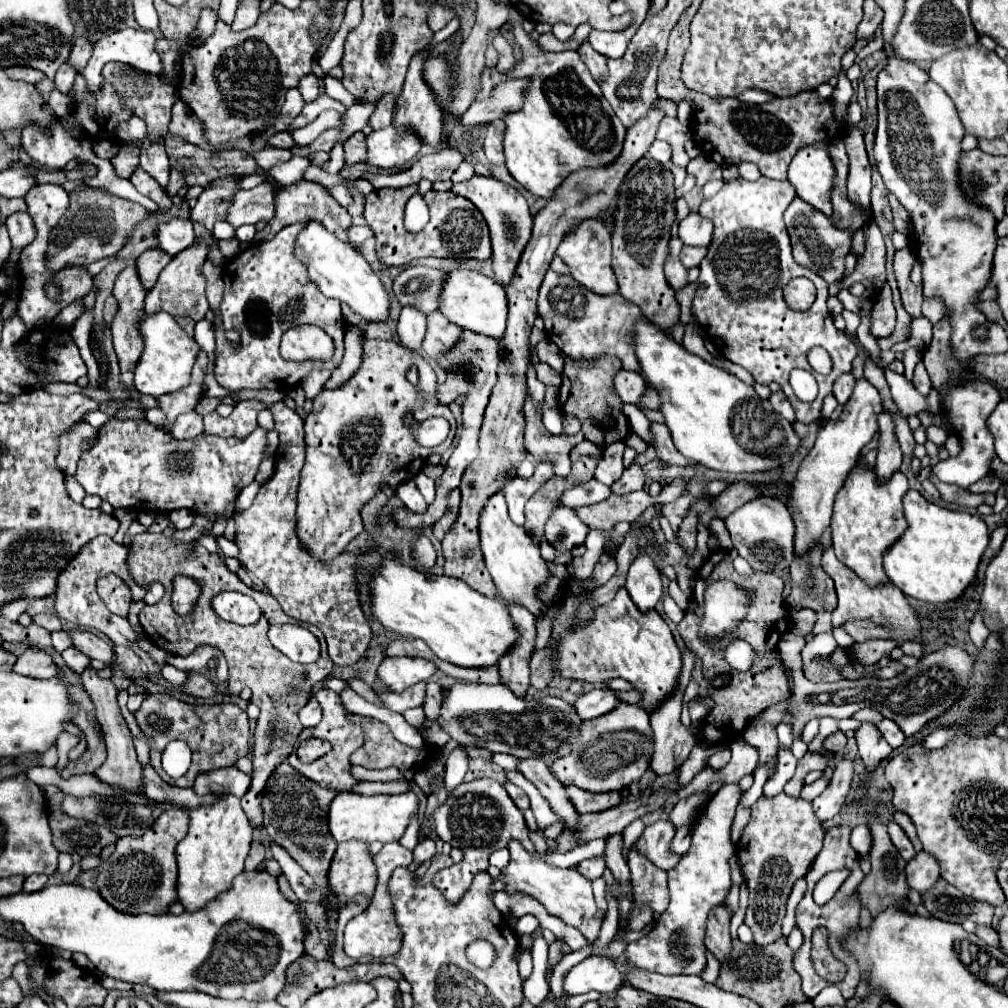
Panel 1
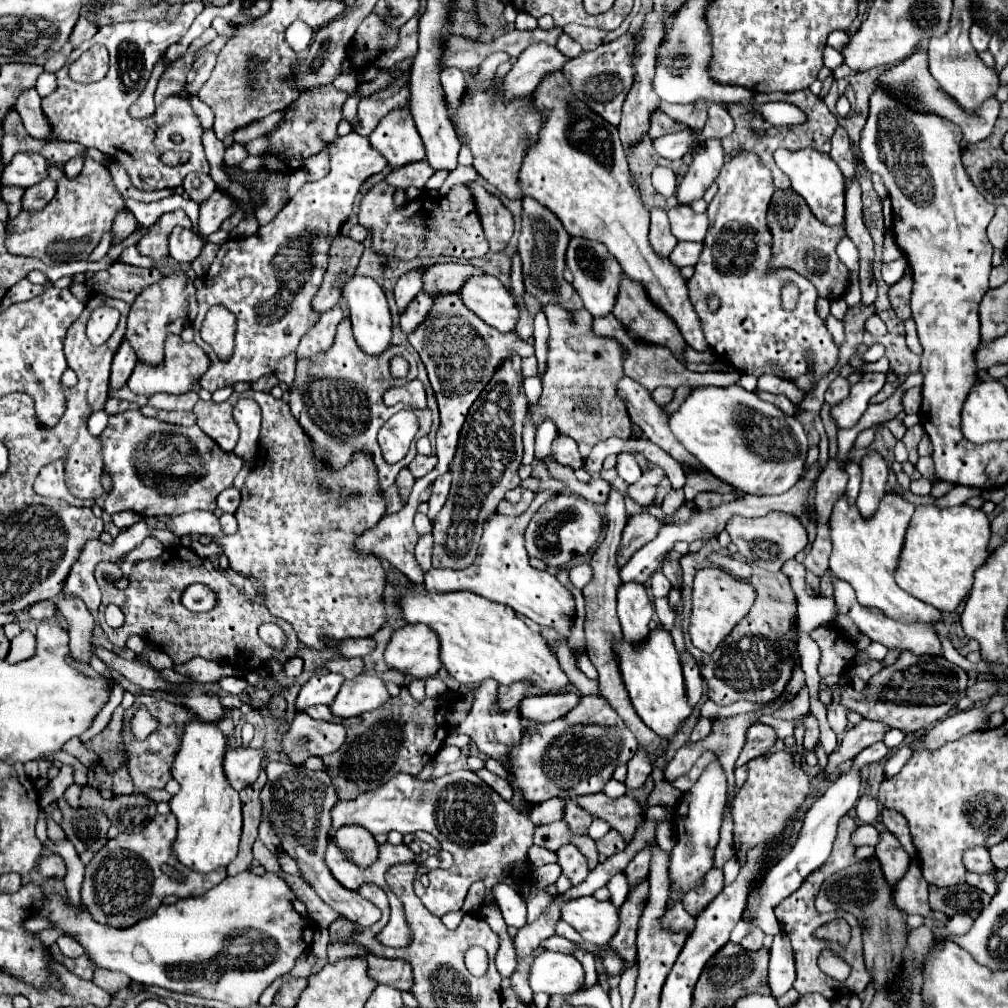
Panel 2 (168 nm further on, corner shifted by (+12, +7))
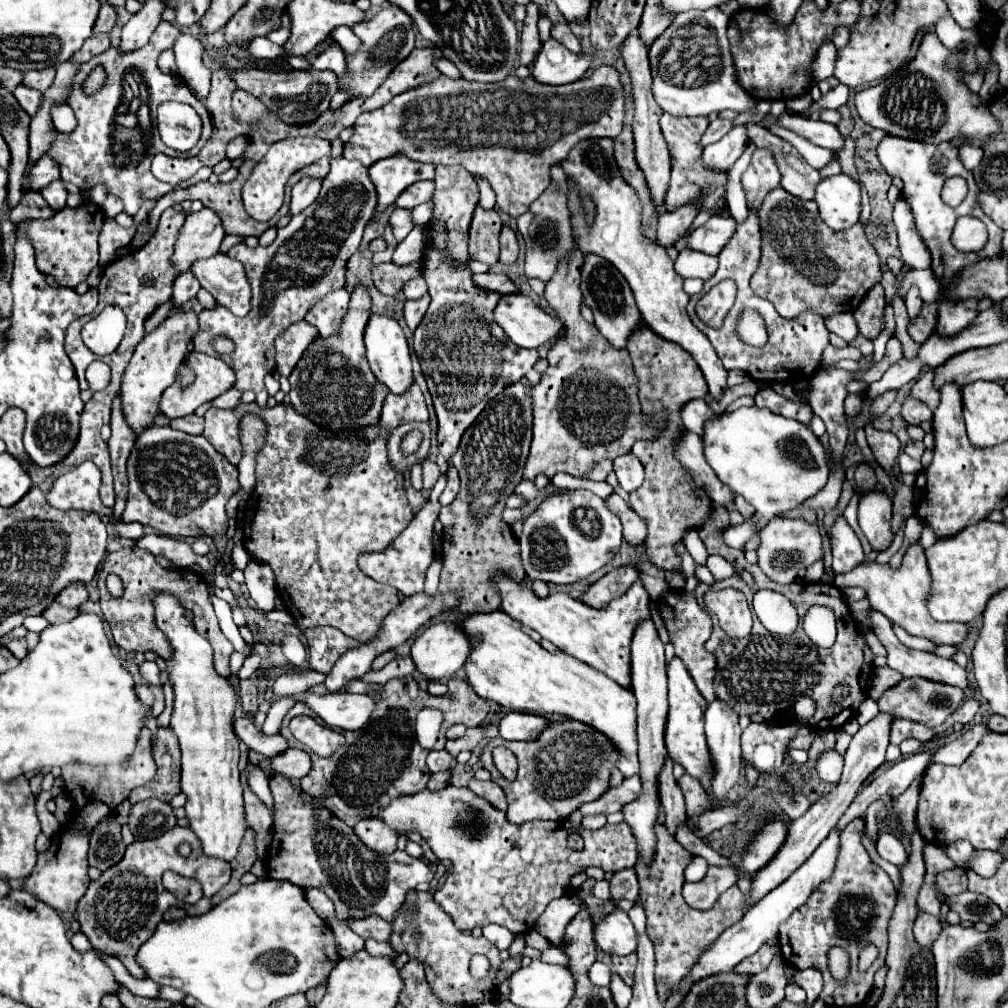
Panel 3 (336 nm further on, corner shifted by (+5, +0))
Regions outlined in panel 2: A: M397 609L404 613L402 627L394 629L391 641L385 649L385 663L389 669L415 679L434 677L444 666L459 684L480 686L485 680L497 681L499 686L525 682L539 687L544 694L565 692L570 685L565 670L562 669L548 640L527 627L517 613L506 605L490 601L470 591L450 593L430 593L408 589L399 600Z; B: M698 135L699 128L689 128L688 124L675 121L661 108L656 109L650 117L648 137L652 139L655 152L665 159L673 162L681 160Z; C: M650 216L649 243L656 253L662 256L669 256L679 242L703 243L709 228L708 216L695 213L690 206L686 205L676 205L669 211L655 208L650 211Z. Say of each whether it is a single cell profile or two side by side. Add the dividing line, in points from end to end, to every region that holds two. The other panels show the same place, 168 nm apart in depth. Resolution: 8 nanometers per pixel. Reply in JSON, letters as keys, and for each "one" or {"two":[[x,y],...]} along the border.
{"A":{"two":[[402,623],[422,622],[433,630],[438,639],[438,658],[443,665]]},"B":{"two":[[689,128],[664,134],[653,142]]},"C":{"two":[[667,211],[670,230],[678,242]]}}

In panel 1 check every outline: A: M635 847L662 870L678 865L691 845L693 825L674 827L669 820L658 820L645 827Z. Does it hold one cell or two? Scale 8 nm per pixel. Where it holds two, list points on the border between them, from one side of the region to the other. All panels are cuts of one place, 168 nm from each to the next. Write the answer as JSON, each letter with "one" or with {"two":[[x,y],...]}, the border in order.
{"A":{"two":[[677,829],[674,832],[670,849],[684,853]]}}

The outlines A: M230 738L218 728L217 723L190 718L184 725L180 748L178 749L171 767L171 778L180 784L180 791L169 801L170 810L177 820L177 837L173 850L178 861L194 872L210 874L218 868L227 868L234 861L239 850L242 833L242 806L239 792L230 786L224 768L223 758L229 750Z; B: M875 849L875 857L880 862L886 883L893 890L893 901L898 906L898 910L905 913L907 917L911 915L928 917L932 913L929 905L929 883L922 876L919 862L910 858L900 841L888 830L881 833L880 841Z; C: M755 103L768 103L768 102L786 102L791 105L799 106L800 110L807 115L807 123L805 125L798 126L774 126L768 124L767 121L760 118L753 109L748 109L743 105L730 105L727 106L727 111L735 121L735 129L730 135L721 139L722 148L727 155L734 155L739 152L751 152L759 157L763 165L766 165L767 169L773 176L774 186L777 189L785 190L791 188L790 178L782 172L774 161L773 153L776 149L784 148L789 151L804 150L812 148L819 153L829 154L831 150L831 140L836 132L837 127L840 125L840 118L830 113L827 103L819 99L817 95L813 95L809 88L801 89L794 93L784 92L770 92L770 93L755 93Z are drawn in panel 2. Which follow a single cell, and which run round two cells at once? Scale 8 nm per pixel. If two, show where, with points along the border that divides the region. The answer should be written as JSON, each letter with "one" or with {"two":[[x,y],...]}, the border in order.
{"A":"one","B":{"two":[[912,859],[905,873],[894,886],[894,889]]},"C":"one"}

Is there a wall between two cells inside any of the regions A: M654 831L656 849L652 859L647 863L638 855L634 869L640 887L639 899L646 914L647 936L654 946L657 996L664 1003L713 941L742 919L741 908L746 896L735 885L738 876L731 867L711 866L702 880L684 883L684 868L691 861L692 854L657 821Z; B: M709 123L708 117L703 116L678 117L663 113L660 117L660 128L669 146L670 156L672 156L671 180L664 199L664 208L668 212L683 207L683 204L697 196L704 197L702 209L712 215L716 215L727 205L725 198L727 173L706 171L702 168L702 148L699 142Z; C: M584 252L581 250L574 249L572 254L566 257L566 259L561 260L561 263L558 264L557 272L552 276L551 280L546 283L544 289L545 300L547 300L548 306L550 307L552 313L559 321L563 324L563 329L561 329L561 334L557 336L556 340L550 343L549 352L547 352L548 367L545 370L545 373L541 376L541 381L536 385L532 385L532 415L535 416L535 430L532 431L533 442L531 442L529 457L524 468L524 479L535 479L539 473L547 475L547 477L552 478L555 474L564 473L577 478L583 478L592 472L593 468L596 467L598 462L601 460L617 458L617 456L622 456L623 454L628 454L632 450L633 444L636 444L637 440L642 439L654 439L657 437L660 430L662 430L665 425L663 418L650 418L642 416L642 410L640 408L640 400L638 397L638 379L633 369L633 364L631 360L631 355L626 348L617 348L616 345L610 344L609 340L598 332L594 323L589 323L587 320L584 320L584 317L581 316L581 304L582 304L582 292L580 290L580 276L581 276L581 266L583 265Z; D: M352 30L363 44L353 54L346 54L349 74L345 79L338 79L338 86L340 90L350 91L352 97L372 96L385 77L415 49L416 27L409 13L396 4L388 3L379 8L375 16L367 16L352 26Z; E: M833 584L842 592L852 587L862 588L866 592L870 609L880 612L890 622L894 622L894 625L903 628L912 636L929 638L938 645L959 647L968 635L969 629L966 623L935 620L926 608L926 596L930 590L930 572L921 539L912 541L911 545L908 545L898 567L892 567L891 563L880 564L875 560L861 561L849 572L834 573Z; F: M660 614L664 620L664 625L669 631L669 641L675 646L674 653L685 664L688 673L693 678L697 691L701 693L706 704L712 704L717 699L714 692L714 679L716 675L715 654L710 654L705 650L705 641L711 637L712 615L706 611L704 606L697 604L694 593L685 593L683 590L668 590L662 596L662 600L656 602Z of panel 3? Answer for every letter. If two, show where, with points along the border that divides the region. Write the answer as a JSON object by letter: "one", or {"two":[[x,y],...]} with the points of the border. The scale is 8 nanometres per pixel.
{"A":{"two":[[684,883],[681,887],[682,898],[690,907],[701,910],[711,907],[734,885]]},"B":"one","C":"one","D":"one","E":"one","F":"one"}

